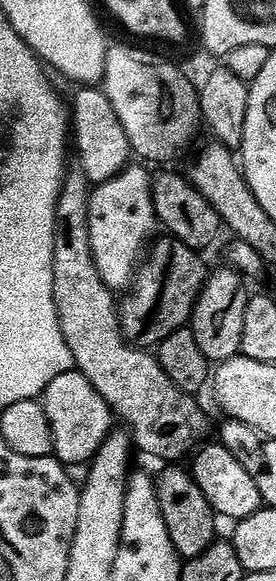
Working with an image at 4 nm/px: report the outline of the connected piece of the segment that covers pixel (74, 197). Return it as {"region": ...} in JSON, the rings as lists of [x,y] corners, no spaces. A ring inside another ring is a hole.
{"region":[[[78,167],[65,172],[64,182],[60,185],[58,199],[54,207],[54,251],[52,252],[52,294],[54,307],[58,315],[58,327],[62,331],[62,339],[66,339],[66,347],[70,347],[72,364],[102,395],[109,409],[117,418],[125,421],[133,446],[152,457],[161,457],[164,463],[176,463],[180,456],[191,450],[201,440],[208,421],[200,410],[197,398],[190,393],[183,393],[162,371],[155,356],[147,348],[137,347],[131,341],[125,341],[120,329],[118,301],[113,290],[98,275],[98,267],[90,251],[90,231],[88,230],[88,194],[90,182],[88,176]]]}

